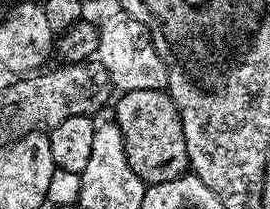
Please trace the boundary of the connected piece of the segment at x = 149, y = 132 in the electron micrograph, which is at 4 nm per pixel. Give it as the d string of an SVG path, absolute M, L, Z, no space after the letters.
M127 89L120 96L115 120L123 135L123 147L131 171L135 171L146 186L186 176L189 169L187 139L183 139L181 116L168 92L165 89Z

